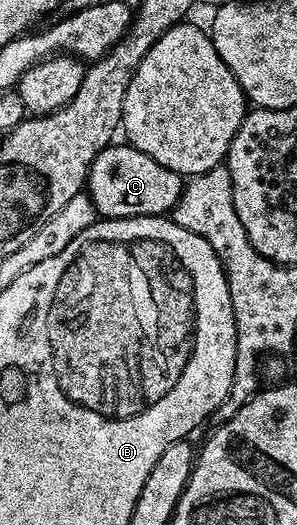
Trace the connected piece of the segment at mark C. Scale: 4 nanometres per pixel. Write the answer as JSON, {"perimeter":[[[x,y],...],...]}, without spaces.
{"perimeter":[[[115,142],[106,147],[90,163],[90,173],[86,176],[84,187],[89,194],[90,202],[94,204],[95,212],[104,219],[127,219],[137,215],[165,216],[167,213],[173,212],[178,198],[182,195],[183,176],[179,175],[177,171],[160,165],[160,161],[148,157],[148,153],[131,147],[129,142],[121,142]]]}

